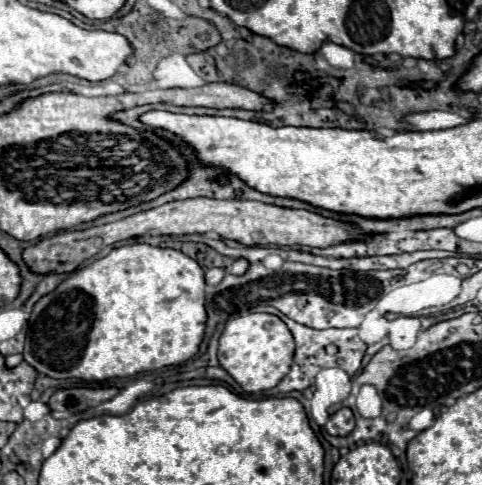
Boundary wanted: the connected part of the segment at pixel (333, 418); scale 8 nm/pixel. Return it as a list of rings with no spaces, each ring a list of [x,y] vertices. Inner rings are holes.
[[[342,407],[334,415],[330,415],[326,423],[326,431],[330,435],[348,435],[352,429],[354,429],[354,415],[352,415],[352,409],[348,407]]]

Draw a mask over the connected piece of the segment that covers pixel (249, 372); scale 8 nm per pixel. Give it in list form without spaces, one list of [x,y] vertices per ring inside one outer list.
[[[250,313],[226,323],[220,335],[218,361],[246,393],[260,393],[276,387],[288,375],[294,359],[294,337],[286,323],[270,313]]]

